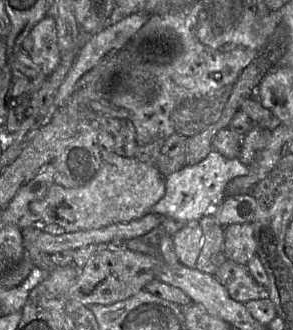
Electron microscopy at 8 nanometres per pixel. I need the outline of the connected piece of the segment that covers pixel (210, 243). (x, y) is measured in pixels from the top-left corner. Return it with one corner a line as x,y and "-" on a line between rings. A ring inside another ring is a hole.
205,214
198,221
202,231
201,250
194,268
214,275
226,260
224,255
224,227
221,227
211,214

